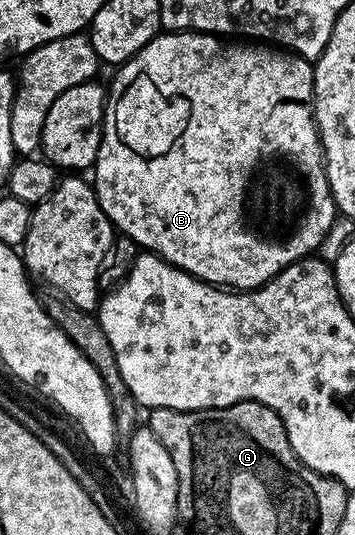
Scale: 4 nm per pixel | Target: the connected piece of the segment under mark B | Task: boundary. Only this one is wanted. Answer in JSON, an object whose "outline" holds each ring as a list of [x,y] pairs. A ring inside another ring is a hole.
{"outline":[[[165,31],[163,34],[156,35],[146,46],[142,46],[142,50],[138,50],[127,62],[115,69],[116,77],[112,80],[112,88],[110,84],[106,92],[104,127],[100,137],[100,149],[96,155],[96,163],[94,165],[94,173],[96,172],[96,180],[94,179],[96,197],[102,206],[102,210],[108,215],[108,219],[111,220],[113,229],[117,233],[129,236],[141,249],[156,253],[157,256],[161,256],[168,264],[173,264],[174,267],[182,269],[183,272],[189,272],[196,279],[205,280],[207,284],[223,286],[228,290],[251,290],[258,288],[262,284],[267,284],[269,280],[273,280],[284,268],[288,268],[298,260],[311,257],[319,249],[321,242],[326,238],[330,226],[336,221],[338,215],[336,203],[330,190],[330,182],[326,178],[326,170],[324,169],[324,151],[320,145],[320,131],[316,129],[316,114],[312,111],[312,70],[313,65],[309,61],[305,60],[302,56],[296,55],[291,50],[281,50],[279,47],[269,46],[264,42],[233,42],[231,39],[221,39],[221,37],[215,34],[206,32]]]}

